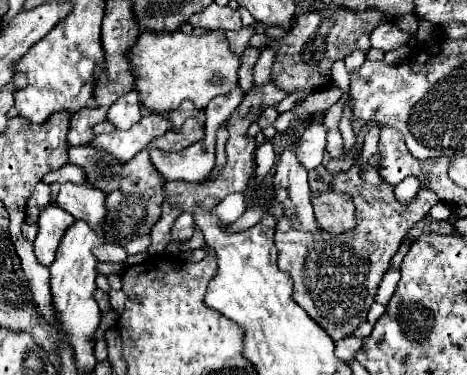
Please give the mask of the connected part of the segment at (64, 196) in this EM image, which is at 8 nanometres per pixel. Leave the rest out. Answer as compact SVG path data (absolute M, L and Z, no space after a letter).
M64 183L56 197L56 205L68 211L74 219L82 219L92 227L100 227L104 221L104 193L90 183Z

